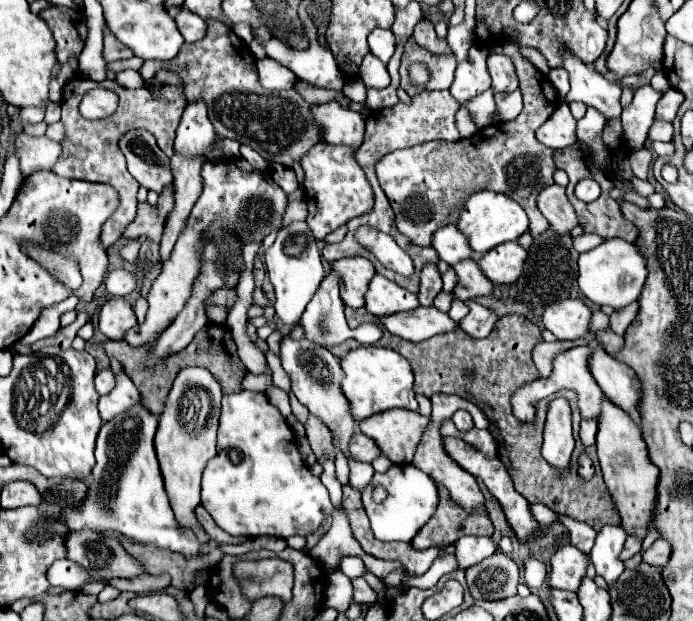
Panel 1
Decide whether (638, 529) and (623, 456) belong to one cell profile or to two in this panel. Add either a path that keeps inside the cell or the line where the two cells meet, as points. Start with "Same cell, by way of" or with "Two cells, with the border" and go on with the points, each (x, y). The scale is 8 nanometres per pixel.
Same cell, by way of (638, 510)

